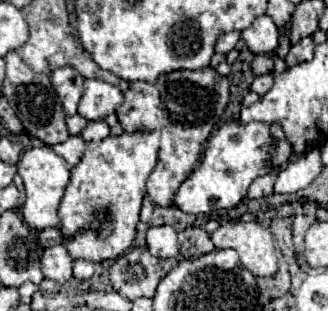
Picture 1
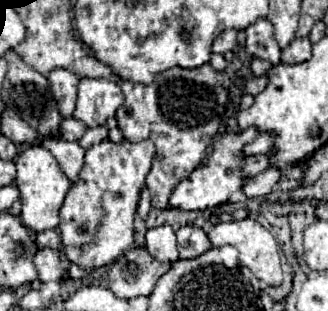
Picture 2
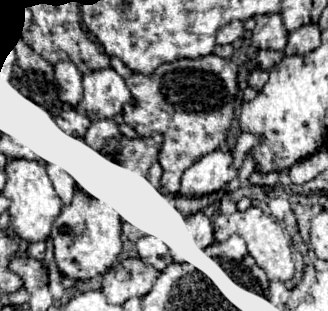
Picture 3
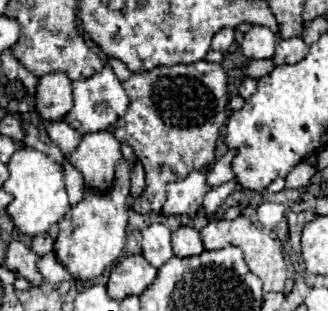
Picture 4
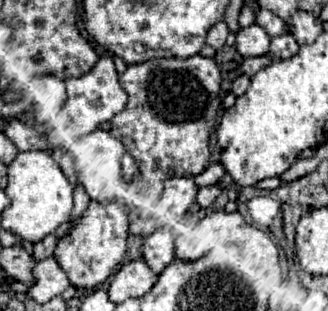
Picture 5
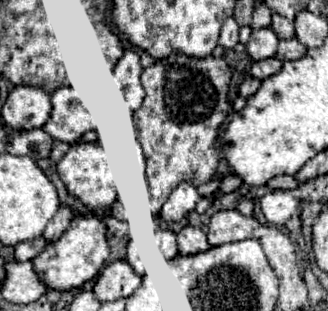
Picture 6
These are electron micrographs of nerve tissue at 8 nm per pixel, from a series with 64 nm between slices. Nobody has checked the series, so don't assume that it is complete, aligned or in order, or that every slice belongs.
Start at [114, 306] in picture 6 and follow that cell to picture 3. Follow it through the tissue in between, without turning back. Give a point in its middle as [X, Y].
[132, 308]

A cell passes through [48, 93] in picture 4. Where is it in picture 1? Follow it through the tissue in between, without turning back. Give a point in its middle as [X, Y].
[68, 82]

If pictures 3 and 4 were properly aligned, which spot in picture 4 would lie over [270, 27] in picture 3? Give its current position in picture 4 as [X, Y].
[261, 38]

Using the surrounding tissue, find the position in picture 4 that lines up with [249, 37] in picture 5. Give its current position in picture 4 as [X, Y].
[253, 40]

